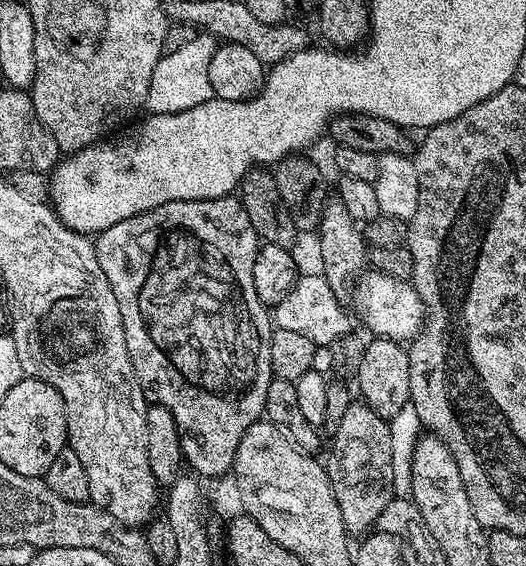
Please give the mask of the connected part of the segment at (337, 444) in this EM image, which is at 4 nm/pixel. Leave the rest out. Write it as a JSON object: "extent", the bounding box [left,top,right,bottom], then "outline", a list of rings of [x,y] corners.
{"extent":[325,402,394,535],"outline":[[[353,402],[341,425],[332,435],[331,454],[325,469],[337,499],[348,535],[366,535],[379,521],[381,512],[394,497],[392,434],[390,423],[368,408],[364,402]]]}

